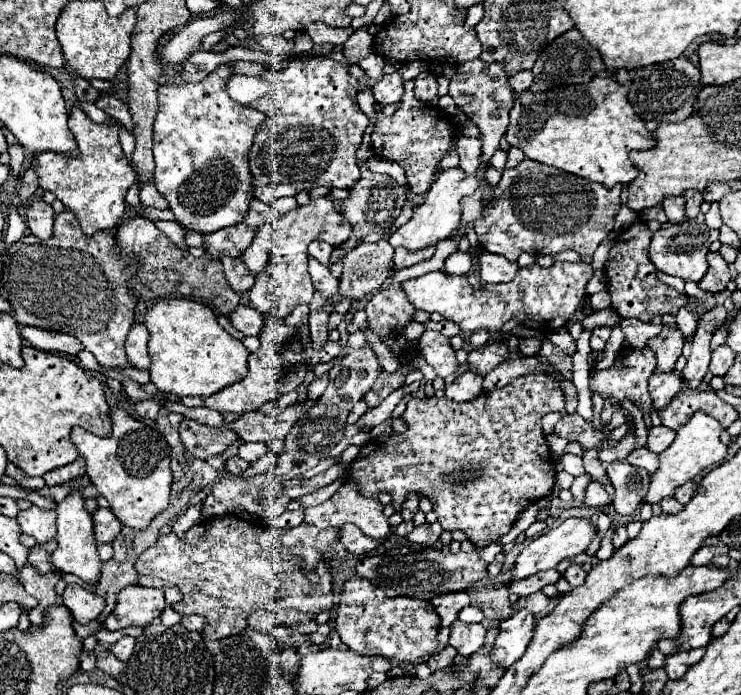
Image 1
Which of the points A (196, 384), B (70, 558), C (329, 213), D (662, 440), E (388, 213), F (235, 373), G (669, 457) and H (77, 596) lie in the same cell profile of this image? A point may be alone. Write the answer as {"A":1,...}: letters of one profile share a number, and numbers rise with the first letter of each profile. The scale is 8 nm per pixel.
{"A":1,"B":2,"C":3,"D":4,"E":5,"F":1,"G":6,"H":7}

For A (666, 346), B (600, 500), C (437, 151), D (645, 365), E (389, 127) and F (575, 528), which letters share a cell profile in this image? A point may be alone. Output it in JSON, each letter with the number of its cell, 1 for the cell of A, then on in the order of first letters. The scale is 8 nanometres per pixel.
{"A":1,"B":2,"C":3,"D":4,"E":3,"F":5}

